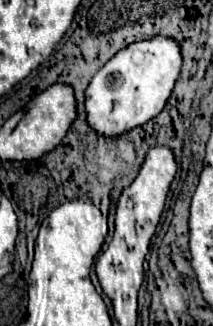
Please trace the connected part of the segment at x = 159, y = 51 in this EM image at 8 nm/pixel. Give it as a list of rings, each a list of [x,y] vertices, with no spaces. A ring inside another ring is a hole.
[[[170,38],[134,42],[98,70],[86,88],[86,122],[102,136],[122,136],[158,116],[168,102],[182,66],[180,48]]]

